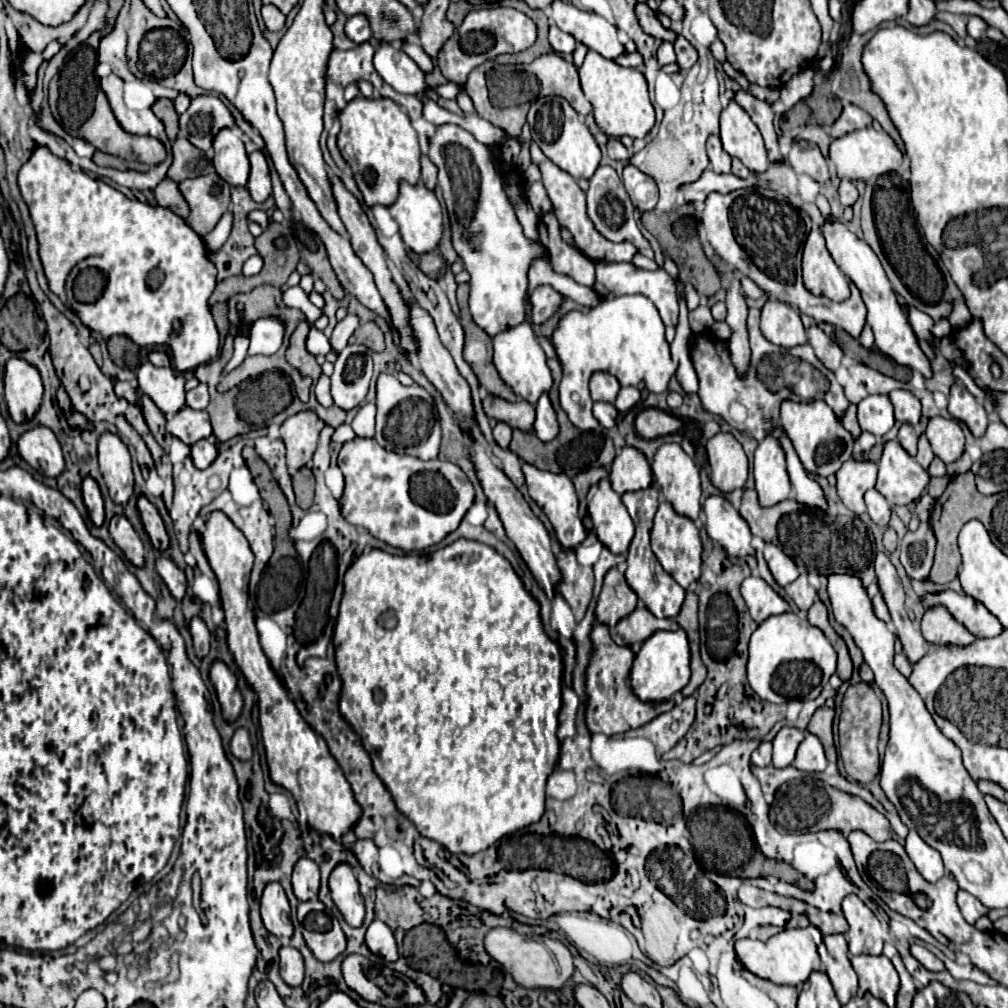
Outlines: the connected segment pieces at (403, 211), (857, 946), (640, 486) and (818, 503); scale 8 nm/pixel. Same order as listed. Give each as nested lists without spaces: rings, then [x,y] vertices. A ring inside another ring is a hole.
[[[401,182],[399,198],[389,206],[389,212],[399,224],[399,232],[403,236],[403,242],[415,254],[427,254],[427,252],[439,250],[439,242],[443,238],[443,210],[441,210],[441,204],[439,204],[435,192],[427,190],[421,182],[415,186]]]
[[[855,894],[843,900],[843,914],[849,922],[849,930],[845,932],[849,952],[879,956],[883,950],[883,936],[877,916]]]
[[[625,446],[613,460],[609,480],[617,494],[645,490],[653,484],[651,464],[641,450],[633,446]]]
[[[779,430],[777,440],[779,440],[779,444],[781,444],[781,448],[785,450],[785,456],[787,456],[787,472],[789,472],[789,478],[791,478],[791,486],[795,488],[795,500],[803,506],[819,508],[823,512],[829,512],[823,488],[817,484],[817,480],[813,480],[807,474],[799,456],[795,456],[791,440],[787,438],[787,434],[783,430]]]

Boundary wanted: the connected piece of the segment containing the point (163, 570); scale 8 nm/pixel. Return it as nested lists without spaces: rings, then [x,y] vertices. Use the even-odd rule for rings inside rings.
[[[161,556],[161,558],[157,560],[157,572],[159,572],[159,576],[163,578],[163,582],[167,584],[171,596],[173,596],[175,600],[183,600],[185,590],[187,590],[185,572],[179,570],[179,568],[171,562],[171,558],[167,558],[167,556]]]

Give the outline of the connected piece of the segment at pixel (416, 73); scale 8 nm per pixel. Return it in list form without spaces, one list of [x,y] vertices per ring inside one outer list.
[[[379,44],[373,56],[373,64],[379,76],[397,92],[415,94],[415,96],[425,92],[427,98],[431,100],[437,98],[437,94],[429,90],[429,86],[425,84],[423,70],[403,50],[391,44]]]

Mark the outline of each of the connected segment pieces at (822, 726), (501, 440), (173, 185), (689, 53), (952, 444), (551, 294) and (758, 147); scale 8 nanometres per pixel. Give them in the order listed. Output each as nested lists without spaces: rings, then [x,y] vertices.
[[[819,708],[811,722],[809,722],[809,732],[815,734],[823,746],[825,746],[825,756],[829,762],[837,762],[837,752],[835,752],[835,742],[833,742],[833,718],[835,718],[835,710],[833,708]]]
[[[499,422],[499,424],[493,428],[493,436],[495,436],[495,440],[497,440],[497,444],[499,444],[501,448],[507,448],[509,442],[511,442],[511,426]]]
[[[165,178],[165,180],[161,180],[157,184],[157,188],[153,190],[153,194],[155,194],[155,200],[157,200],[159,206],[173,210],[181,218],[187,218],[189,216],[189,206],[187,206],[185,198],[181,196],[181,192],[177,188],[177,182]]]
[[[679,34],[677,40],[673,42],[675,44],[675,54],[677,54],[677,64],[681,70],[687,70],[691,68],[695,62],[697,62],[697,50]]]
[[[935,416],[929,420],[925,436],[935,452],[945,464],[957,460],[965,448],[965,436],[957,420]]]
[[[539,286],[533,294],[531,294],[531,304],[533,304],[533,314],[531,320],[535,324],[545,322],[561,304],[563,296],[559,292],[555,292],[551,286]]]
[[[735,100],[721,112],[721,140],[725,152],[739,158],[751,172],[765,172],[769,168],[761,132]]]

